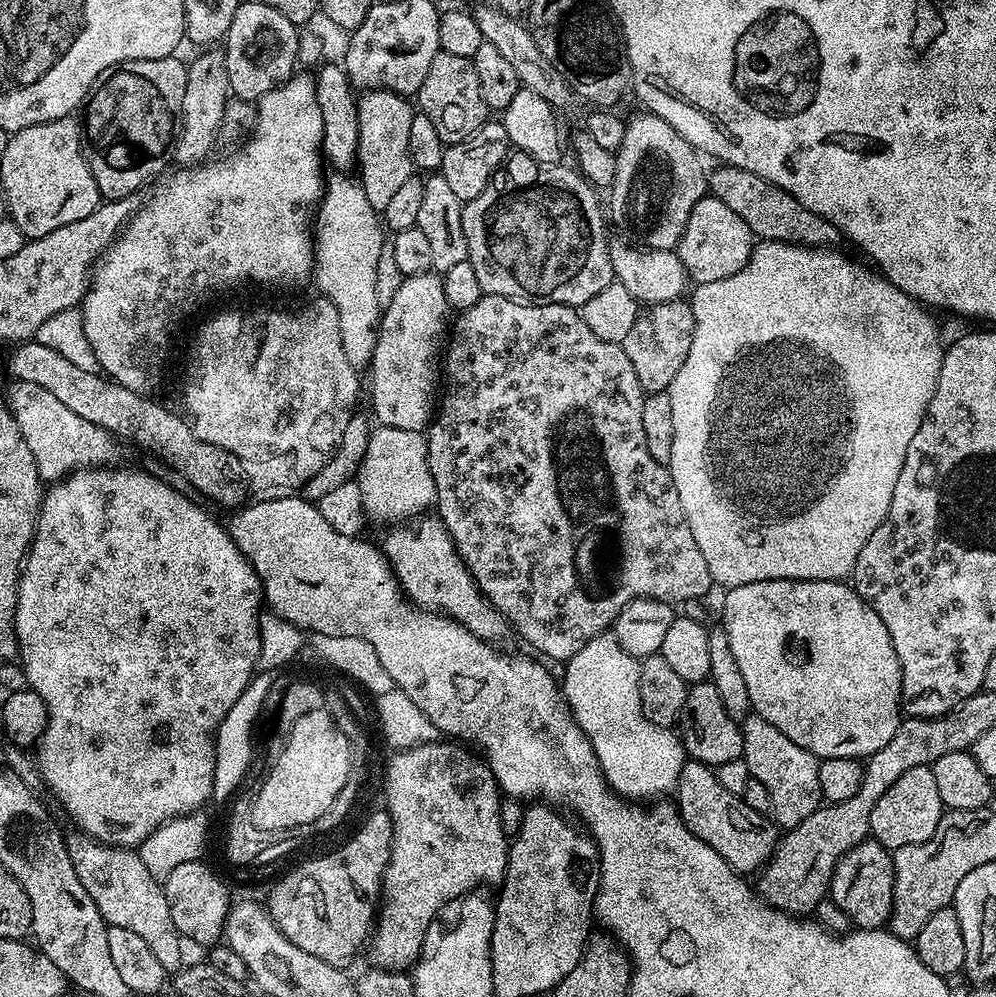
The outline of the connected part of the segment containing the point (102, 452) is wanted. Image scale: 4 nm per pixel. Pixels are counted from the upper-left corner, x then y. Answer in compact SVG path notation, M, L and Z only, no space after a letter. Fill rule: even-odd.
M19 382L9 385L6 393L8 408L14 414L14 422L18 422L18 430L22 430L22 438L26 438L26 446L30 446L30 454L34 454L41 481L59 482L80 468L116 466L121 463L121 445L117 437L102 426L94 426L86 422L86 418L78 418L74 410L58 402L58 398L42 390L42 386Z

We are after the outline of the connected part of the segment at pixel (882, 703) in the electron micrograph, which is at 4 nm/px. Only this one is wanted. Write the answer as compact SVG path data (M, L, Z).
M767 580L766 582L750 582L746 586L729 588L724 595L724 620L722 627L726 630L726 639L730 642L730 650L742 670L742 678L746 681L746 690L750 693L752 712L766 718L766 722L778 726L790 742L802 746L802 750L810 750L819 761L830 758L854 758L860 760L874 755L890 737L898 730L902 719L902 670L898 666L898 654L894 654L894 642L890 642L890 630L878 618L874 609L856 593L851 583L838 580Z

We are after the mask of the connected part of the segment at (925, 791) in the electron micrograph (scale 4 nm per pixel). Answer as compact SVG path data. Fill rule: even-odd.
M931 767L906 770L906 774L902 774L898 782L894 782L894 786L890 786L890 790L878 798L868 819L868 831L871 839L889 850L914 846L918 842L926 842L926 838L938 830L938 822L945 811L942 798L938 798L938 786L934 783Z

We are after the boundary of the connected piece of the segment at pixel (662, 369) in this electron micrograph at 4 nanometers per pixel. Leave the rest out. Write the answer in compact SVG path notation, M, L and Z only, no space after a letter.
M684 298L649 304L641 311L630 334L626 334L623 346L626 358L630 358L630 366L634 366L634 374L638 374L638 382L645 393L668 391L668 387L674 382L674 374L682 370L686 354L690 354L695 325L692 305Z

